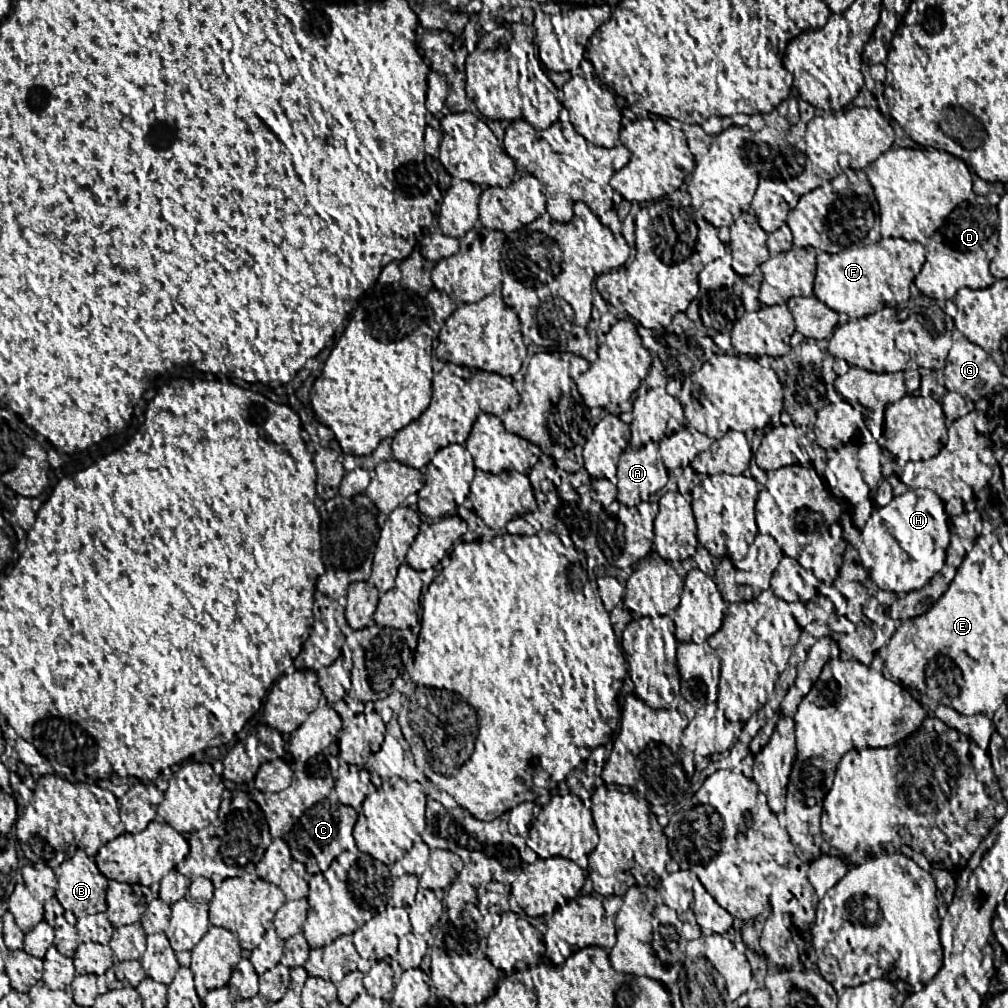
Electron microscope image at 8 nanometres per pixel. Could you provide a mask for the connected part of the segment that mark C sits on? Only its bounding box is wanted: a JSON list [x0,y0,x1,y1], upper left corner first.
[287,799,357,875]

